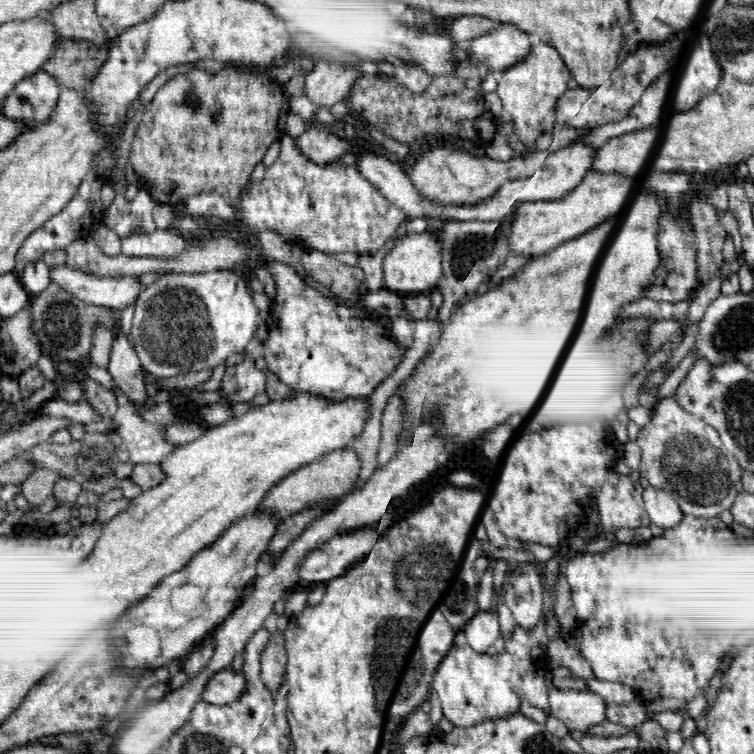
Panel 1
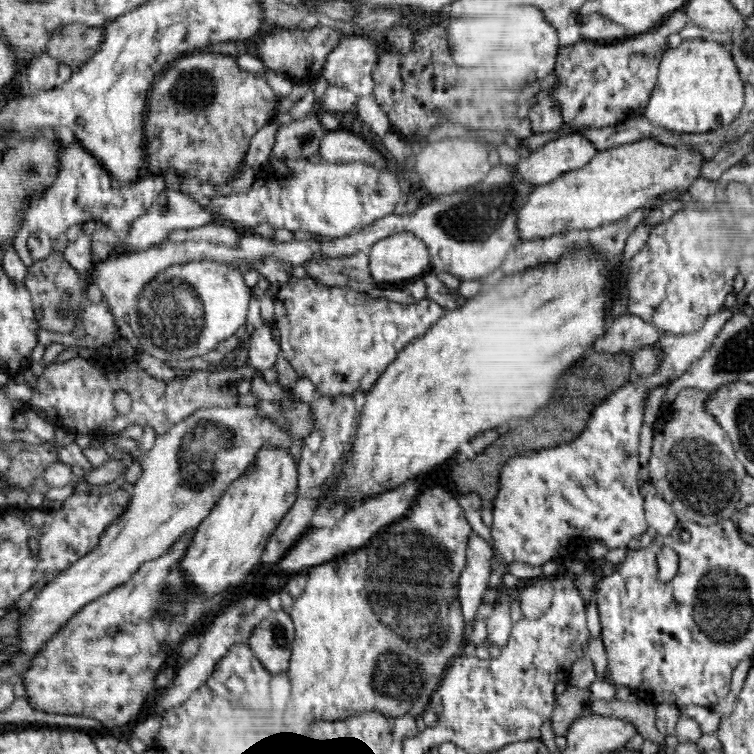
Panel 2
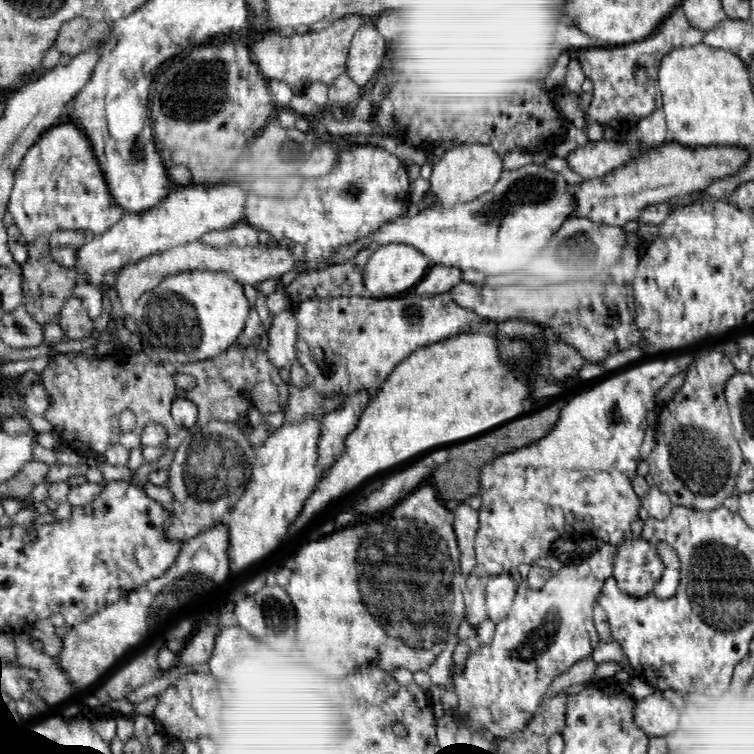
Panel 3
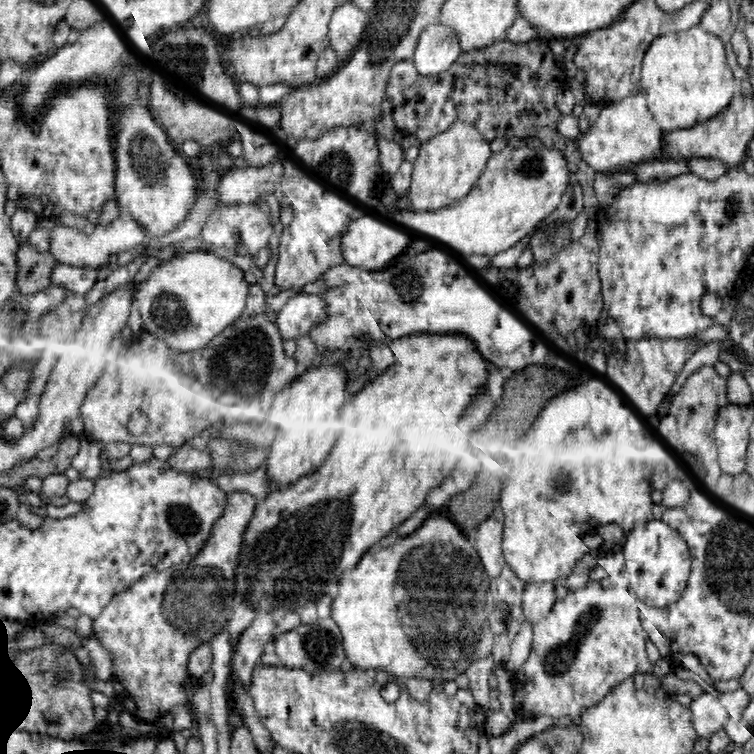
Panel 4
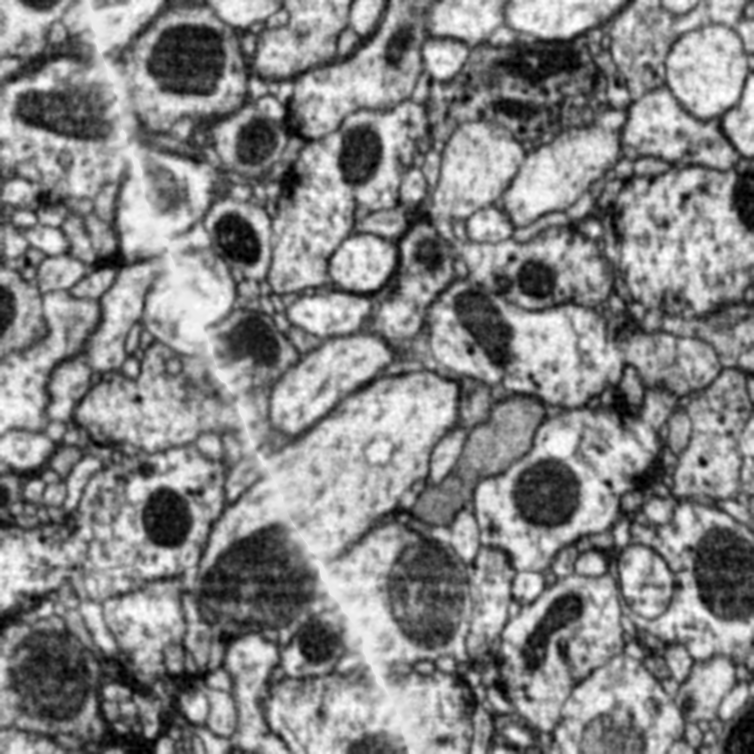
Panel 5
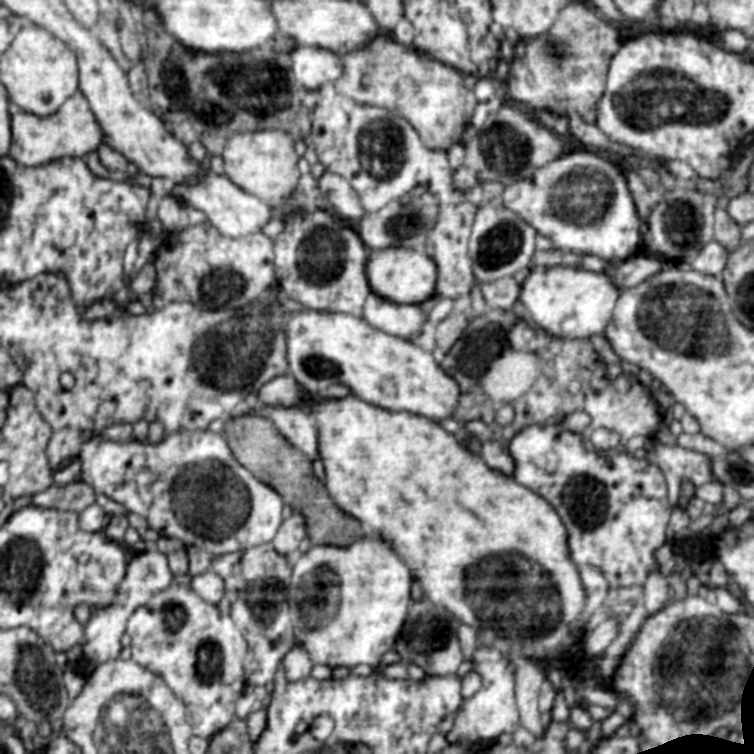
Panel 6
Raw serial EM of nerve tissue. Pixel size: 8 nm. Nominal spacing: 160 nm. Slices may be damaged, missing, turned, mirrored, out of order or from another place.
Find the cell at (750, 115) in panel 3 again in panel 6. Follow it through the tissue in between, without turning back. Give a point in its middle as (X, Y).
(40, 72)

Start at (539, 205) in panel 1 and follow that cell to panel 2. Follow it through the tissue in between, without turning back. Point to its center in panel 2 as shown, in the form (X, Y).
(620, 180)

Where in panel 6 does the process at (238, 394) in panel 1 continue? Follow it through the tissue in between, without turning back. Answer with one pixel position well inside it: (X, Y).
(404, 321)

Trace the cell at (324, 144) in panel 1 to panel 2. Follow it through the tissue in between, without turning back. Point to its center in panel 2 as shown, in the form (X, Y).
(300, 140)

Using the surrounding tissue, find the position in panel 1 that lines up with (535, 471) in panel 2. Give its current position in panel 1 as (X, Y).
(526, 455)

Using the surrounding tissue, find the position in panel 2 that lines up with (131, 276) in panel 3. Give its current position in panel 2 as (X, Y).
(128, 271)

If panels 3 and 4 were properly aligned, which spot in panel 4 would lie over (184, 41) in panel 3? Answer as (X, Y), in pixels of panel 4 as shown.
(156, 42)

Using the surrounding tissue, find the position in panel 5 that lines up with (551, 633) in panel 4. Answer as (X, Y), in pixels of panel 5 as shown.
(527, 626)

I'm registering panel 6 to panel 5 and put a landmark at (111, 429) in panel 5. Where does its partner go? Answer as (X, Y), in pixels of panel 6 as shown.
(644, 423)

